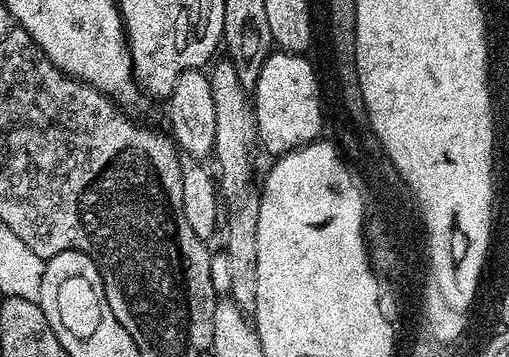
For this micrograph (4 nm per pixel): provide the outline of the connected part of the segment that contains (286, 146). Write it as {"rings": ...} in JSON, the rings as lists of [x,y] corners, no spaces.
{"rings":[[[269,53],[259,82],[252,93],[252,109],[256,117],[256,139],[260,147],[270,152],[270,157],[286,156],[304,144],[314,143],[322,135],[325,112],[321,109],[321,80],[309,71],[309,65],[290,56]]]}

